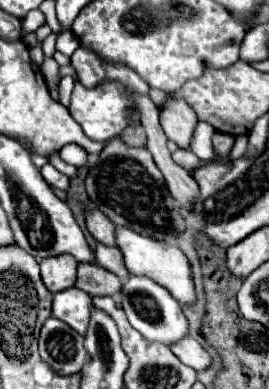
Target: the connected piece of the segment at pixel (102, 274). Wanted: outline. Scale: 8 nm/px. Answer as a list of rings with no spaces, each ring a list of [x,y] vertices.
[[[83,262],[77,270],[77,288],[89,296],[113,296],[119,292],[121,280],[95,262]]]

